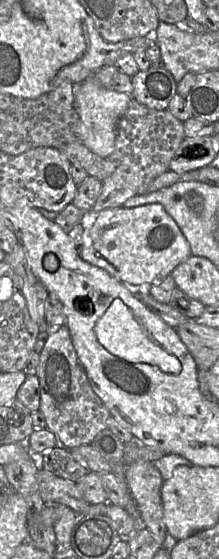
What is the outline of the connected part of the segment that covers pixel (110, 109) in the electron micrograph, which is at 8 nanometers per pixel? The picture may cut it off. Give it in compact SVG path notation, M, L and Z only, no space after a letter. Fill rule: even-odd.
M91 76L74 84L74 106L83 126L83 144L102 158L108 158L115 150L117 124L126 112L132 96L108 90L100 86Z

